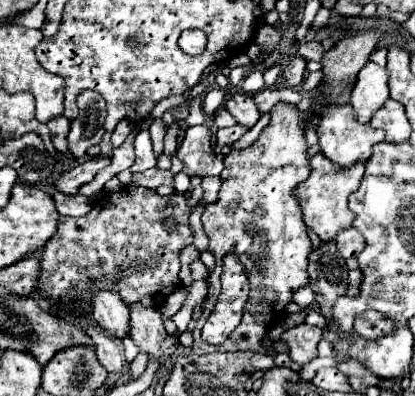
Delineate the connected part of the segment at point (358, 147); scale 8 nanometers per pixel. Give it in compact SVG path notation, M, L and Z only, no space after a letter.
M325 103L325 107L321 107L317 135L319 135L319 145L321 145L323 155L329 157L339 167L349 167L357 161L365 163L371 155L373 143L379 143L385 139L385 131L373 129L369 123L359 123L357 117L353 115L353 107L349 103L345 103L345 105Z

